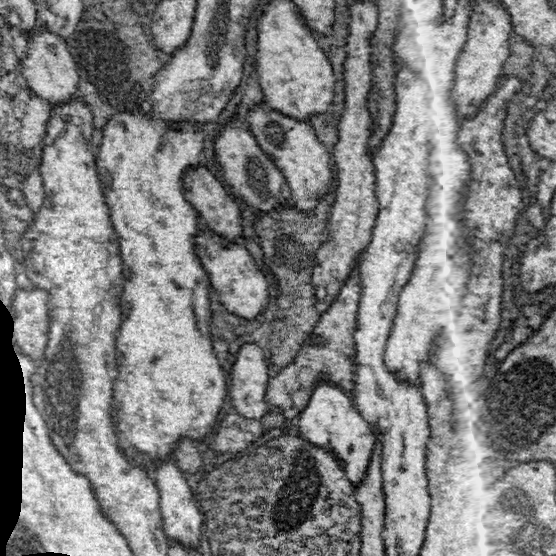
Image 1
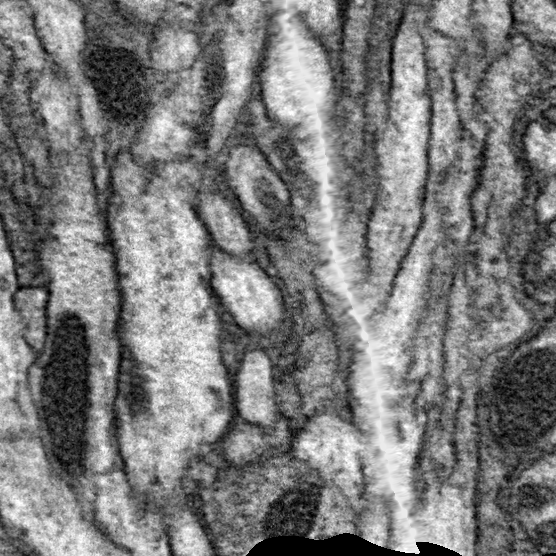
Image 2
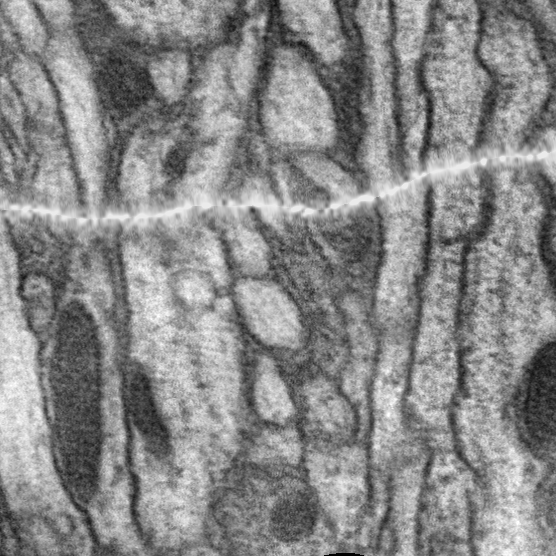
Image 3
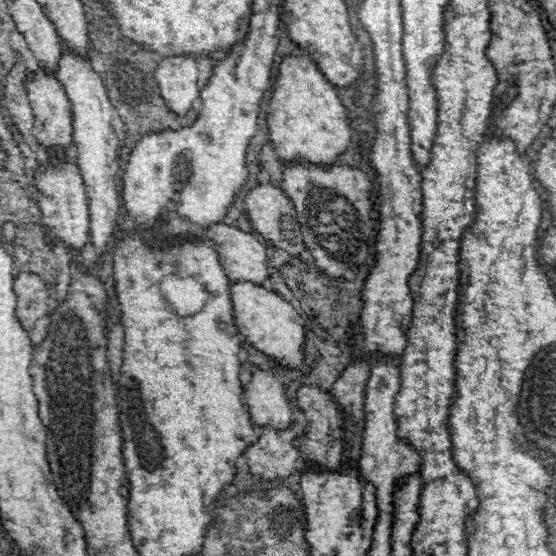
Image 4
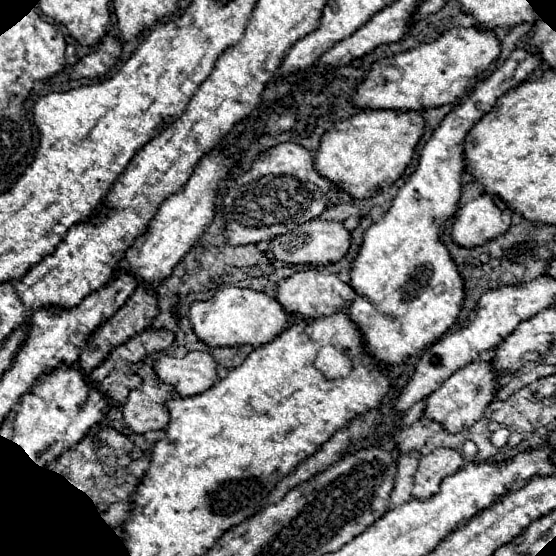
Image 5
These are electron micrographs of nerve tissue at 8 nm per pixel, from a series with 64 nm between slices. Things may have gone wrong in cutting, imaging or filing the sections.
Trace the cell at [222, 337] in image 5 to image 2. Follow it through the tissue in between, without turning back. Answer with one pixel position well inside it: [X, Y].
[244, 289]

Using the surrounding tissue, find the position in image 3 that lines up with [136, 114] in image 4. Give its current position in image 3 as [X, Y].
[128, 115]

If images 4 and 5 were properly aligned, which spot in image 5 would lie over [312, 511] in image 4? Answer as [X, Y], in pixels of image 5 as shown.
[85, 414]

